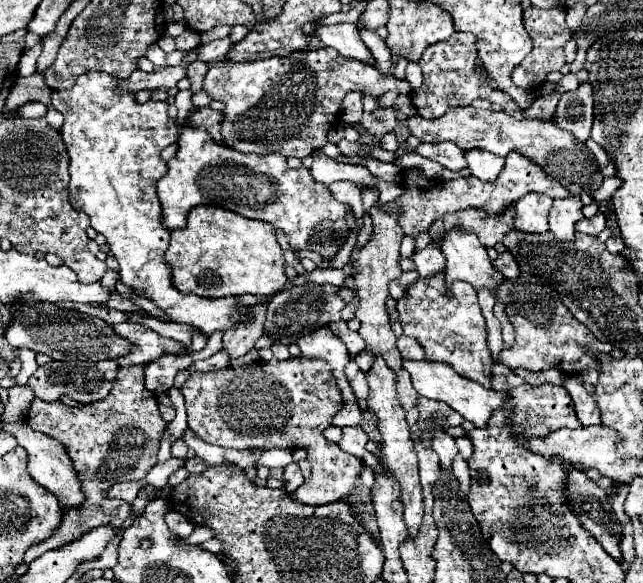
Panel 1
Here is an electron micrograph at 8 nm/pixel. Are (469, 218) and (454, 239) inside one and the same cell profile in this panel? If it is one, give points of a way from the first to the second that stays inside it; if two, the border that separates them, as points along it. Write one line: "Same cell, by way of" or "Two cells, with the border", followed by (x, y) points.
Two cells, with the border (439, 244), (446, 231), (449, 231), (456, 225), (460, 225), (470, 233), (475, 233), (480, 243), (487, 250)

